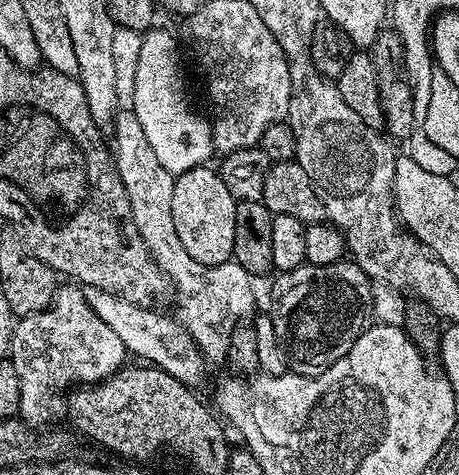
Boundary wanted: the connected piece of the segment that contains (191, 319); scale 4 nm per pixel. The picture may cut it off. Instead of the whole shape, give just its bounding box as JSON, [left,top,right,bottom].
[113,110,256,364]

